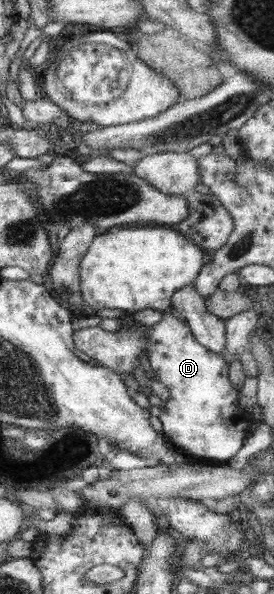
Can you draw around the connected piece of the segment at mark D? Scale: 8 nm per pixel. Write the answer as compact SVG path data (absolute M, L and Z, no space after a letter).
M168 311L160 323L145 329L145 338L152 370L171 393L171 398L165 402L166 411L158 416L163 434L189 459L234 459L242 451L246 438L254 433L255 419L251 412L238 406L238 390L232 387L228 379L234 371L233 366L224 355L200 343L188 322Z

